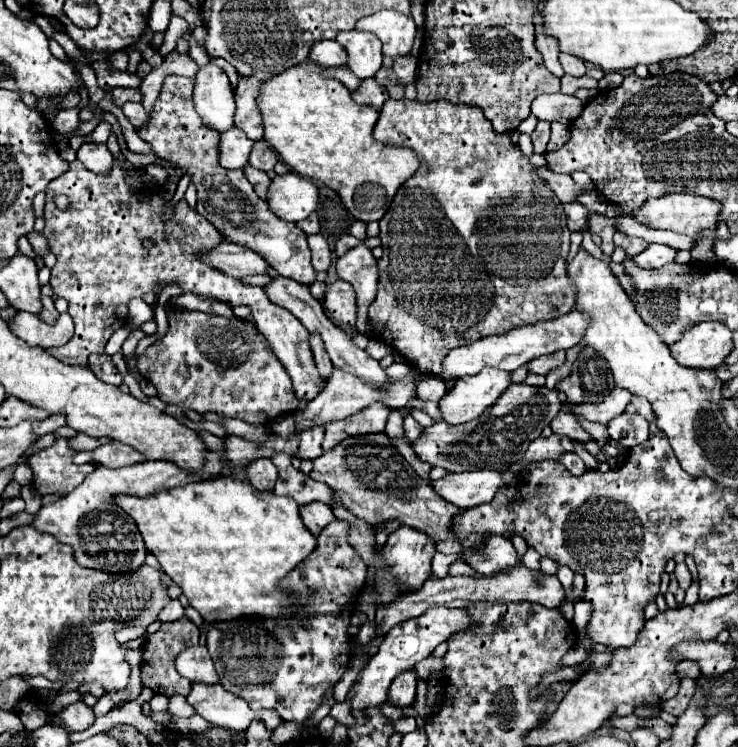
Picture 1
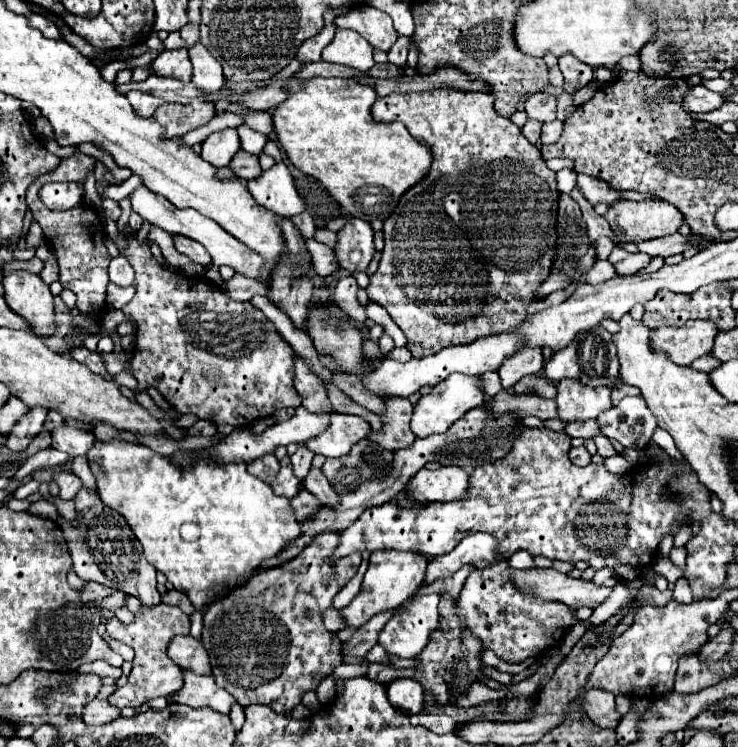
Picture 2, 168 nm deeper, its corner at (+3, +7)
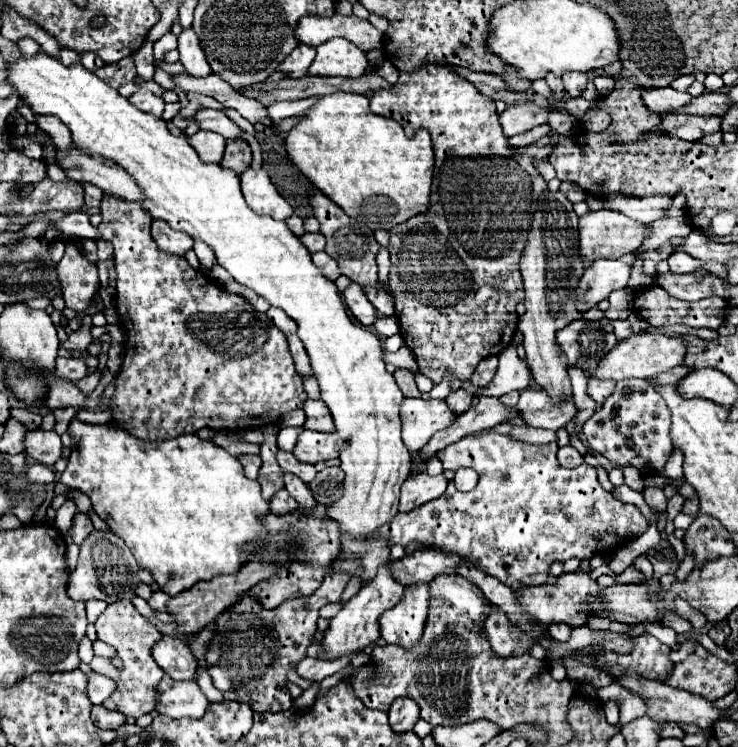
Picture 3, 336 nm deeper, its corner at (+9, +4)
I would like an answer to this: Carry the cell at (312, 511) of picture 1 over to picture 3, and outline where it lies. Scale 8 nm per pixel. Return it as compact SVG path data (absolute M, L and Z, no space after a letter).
M285 489L277 491L277 493L275 493L275 499L271 499L269 505L271 505L271 511L273 511L275 515L287 515L287 513L299 509L299 503L297 503Z

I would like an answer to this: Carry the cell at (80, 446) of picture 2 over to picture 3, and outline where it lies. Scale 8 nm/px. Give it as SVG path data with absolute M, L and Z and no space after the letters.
M35 429L35 431L27 433L25 451L35 461L39 461L43 465L53 465L63 453L63 443L55 431Z

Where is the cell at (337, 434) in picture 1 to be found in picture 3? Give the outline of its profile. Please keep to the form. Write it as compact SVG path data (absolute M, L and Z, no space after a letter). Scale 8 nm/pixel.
M303 429L303 433L297 439L297 445L293 449L293 455L299 461L315 465L319 461L329 461L329 459L339 457L339 451L343 447L345 447L345 441L337 435L337 431L321 433L321 431Z

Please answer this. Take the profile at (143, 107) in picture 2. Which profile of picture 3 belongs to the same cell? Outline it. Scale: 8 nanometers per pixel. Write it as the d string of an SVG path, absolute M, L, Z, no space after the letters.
M137 91L129 97L129 103L135 105L139 111L145 111L145 113L151 113L155 117L161 117L163 115L163 109L165 109L165 101L149 91Z

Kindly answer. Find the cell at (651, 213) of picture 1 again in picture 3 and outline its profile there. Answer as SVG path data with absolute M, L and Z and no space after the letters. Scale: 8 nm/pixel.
M609 209L591 211L589 215L579 217L579 247L581 247L583 259L587 261L595 261L601 257L619 259L625 253L633 253L641 247L641 243L649 237L649 233L651 233L651 225L639 223L623 213L609 211Z

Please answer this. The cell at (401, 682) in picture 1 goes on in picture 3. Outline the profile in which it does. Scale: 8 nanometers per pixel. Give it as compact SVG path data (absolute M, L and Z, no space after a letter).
M399 697L391 703L389 709L389 725L393 731L411 731L419 719L419 705L411 699Z

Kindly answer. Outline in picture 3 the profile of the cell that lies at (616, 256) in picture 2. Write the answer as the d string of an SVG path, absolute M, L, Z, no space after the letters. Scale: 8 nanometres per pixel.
M597 259L579 283L579 303L577 311L587 311L599 301L607 299L611 291L625 289L631 277L631 265L621 259Z

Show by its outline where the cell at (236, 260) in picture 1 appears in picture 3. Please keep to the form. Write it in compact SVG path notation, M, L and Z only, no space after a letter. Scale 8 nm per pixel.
M153 219L153 225L151 225L151 235L157 243L157 247L165 253L173 253L173 255L179 255L183 257L189 249L193 249L193 239L183 233L183 231L175 231L171 229L167 223L163 223L161 219Z

